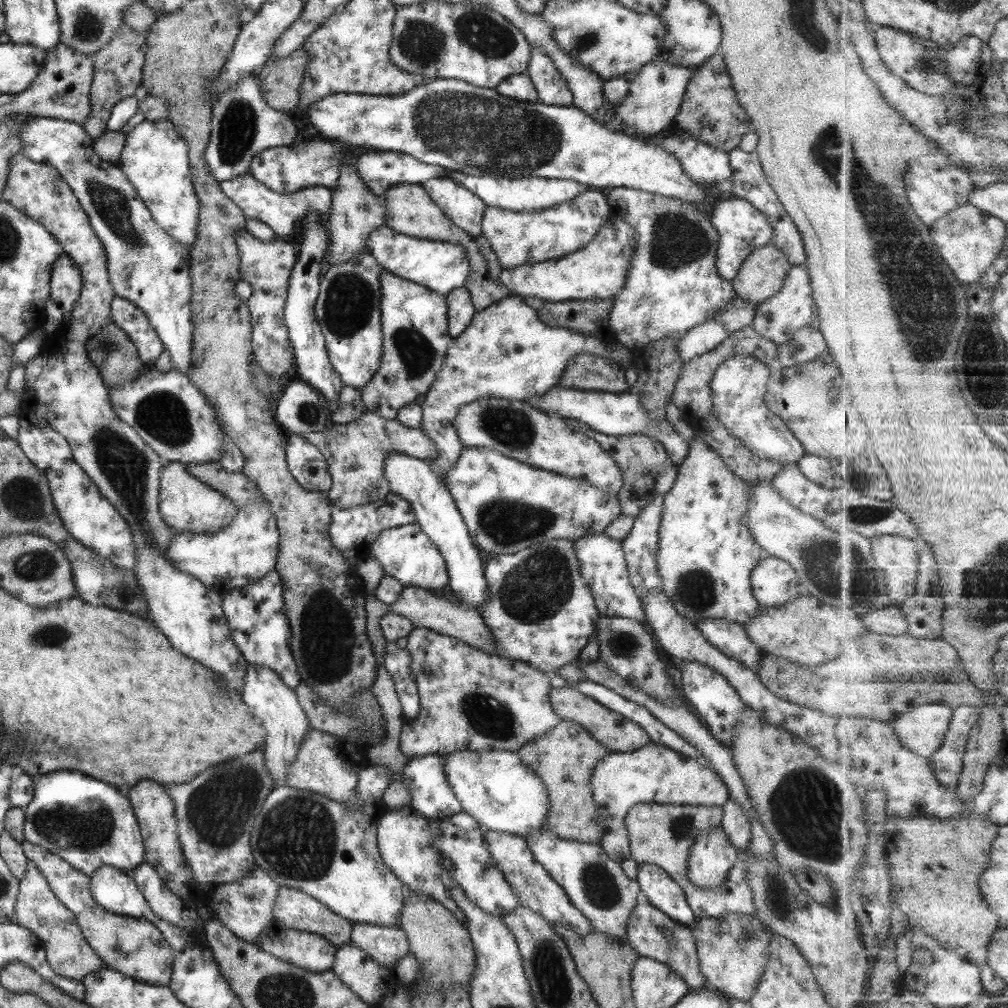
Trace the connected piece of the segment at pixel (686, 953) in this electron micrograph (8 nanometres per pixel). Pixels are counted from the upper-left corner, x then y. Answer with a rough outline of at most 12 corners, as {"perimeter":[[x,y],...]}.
{"perimeter":[[636,903],[625,942],[707,988],[690,926]]}

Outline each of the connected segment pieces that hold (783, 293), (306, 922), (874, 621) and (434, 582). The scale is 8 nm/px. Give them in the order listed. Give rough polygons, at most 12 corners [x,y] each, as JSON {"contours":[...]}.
{"contours":[[[804,265],[754,309],[751,326],[776,345],[817,328]],[[279,887],[273,924],[349,946],[352,923],[304,892]],[[896,604],[861,616],[877,634],[909,635],[909,625]],[[415,523],[382,530],[367,555],[403,587],[445,592],[443,557]]]}

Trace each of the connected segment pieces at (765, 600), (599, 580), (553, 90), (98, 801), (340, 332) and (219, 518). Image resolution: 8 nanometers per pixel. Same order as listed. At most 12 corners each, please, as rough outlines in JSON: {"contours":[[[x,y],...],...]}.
{"contours":[[[763,556],[750,577],[762,609],[804,593],[791,565]],[[620,541],[573,543],[598,614],[643,621]],[[530,46],[525,73],[536,103],[571,106],[573,98],[553,61]],[[67,770],[36,778],[24,841],[88,877],[143,862],[132,806]],[[330,266],[313,307],[342,386],[380,367],[382,267]],[[160,470],[158,509],[174,532],[211,534],[236,506],[186,472]]]}

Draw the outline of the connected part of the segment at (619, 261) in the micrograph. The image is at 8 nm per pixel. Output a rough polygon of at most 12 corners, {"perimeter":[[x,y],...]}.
{"perimeter":[[609,214],[561,258],[501,268],[508,294],[613,299],[636,234]]}

